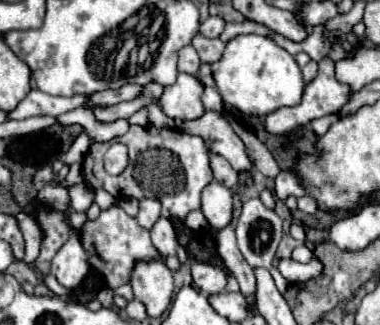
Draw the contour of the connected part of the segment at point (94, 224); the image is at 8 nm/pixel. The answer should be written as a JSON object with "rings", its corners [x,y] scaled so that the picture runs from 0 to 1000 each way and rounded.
{"rings":[[[292,637],[282,649],[266,649],[261,674],[250,680],[224,680],[218,698],[208,705],[208,729],[218,742],[234,815],[250,822],[276,852],[276,871],[292,889],[308,889],[313,877],[339,865],[355,803],[418,791],[418,778],[397,760],[392,711],[366,698],[361,674],[339,668],[318,637]]]}

